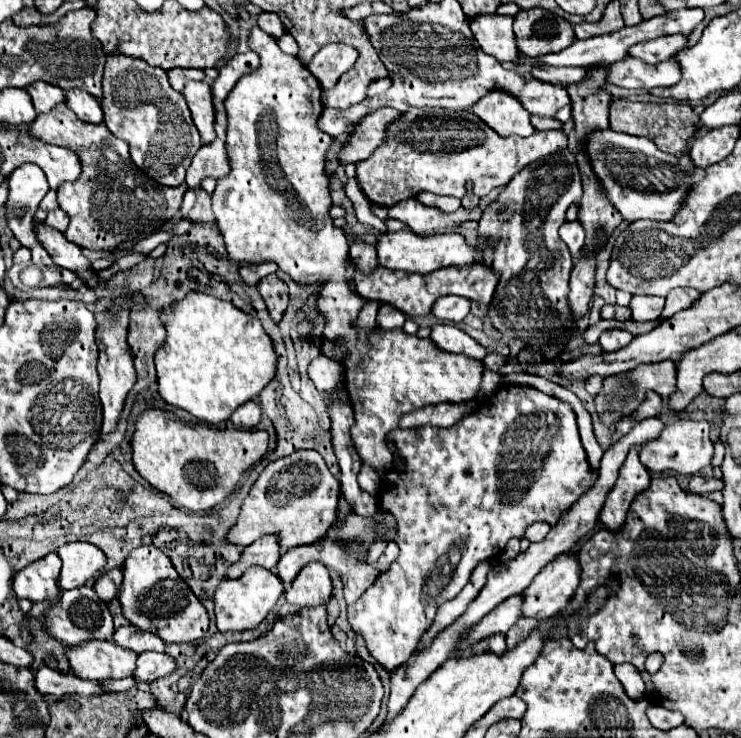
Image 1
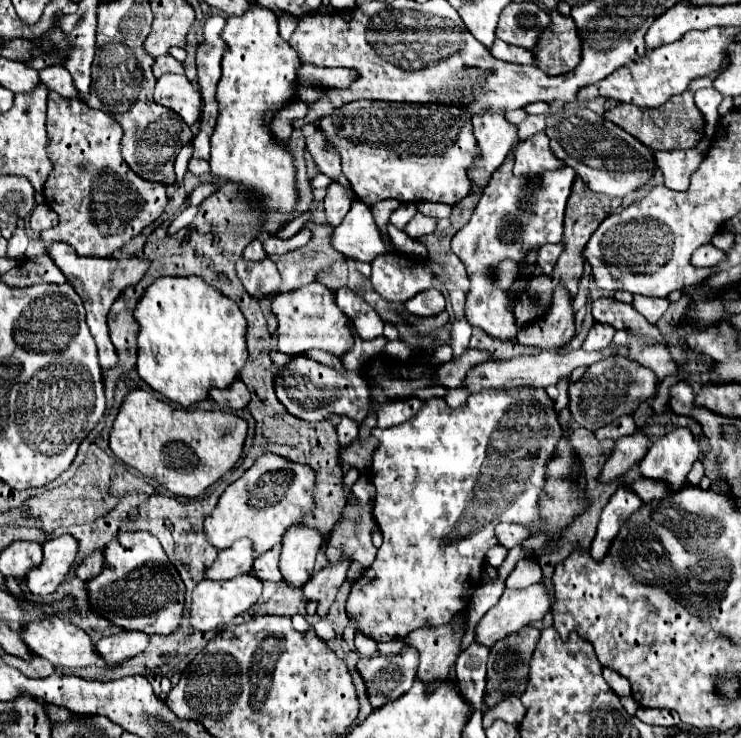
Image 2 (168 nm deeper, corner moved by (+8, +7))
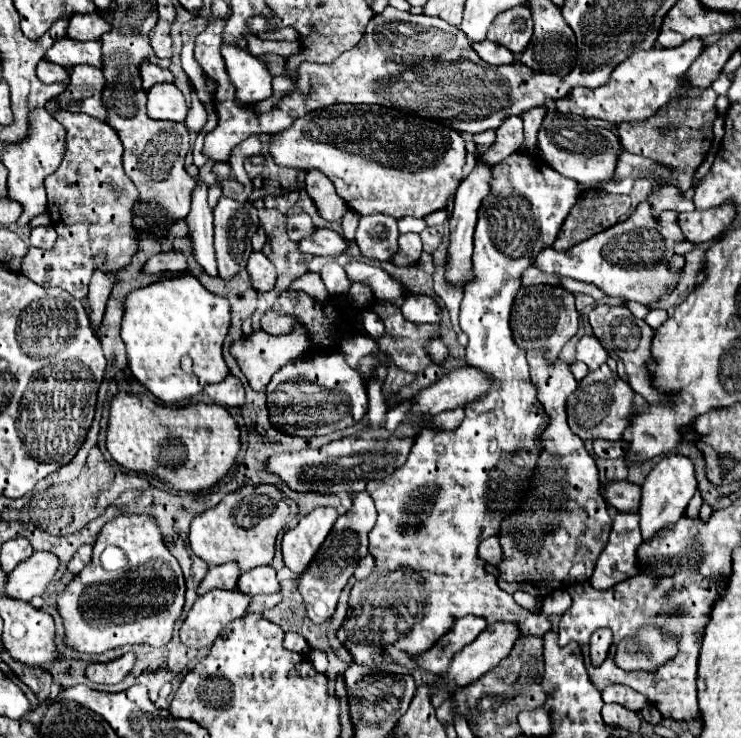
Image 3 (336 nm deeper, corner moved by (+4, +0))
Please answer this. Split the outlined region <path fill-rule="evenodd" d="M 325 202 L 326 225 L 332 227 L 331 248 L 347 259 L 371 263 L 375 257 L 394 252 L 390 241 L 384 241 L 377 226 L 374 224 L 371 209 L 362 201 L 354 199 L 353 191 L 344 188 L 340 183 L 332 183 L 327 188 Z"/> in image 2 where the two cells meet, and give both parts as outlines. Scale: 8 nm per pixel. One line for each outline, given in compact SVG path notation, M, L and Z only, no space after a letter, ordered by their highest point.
M340 183L330 184L324 198L326 225L333 228L340 224L351 209L353 200L353 191L344 188Z
M354 199L348 214L343 221L336 227L333 227L331 234L331 248L335 252L341 253L347 259L353 259L359 262L371 263L375 257L383 256L387 253L394 252L395 248L390 241L384 241L377 226L374 224L371 209L362 201Z

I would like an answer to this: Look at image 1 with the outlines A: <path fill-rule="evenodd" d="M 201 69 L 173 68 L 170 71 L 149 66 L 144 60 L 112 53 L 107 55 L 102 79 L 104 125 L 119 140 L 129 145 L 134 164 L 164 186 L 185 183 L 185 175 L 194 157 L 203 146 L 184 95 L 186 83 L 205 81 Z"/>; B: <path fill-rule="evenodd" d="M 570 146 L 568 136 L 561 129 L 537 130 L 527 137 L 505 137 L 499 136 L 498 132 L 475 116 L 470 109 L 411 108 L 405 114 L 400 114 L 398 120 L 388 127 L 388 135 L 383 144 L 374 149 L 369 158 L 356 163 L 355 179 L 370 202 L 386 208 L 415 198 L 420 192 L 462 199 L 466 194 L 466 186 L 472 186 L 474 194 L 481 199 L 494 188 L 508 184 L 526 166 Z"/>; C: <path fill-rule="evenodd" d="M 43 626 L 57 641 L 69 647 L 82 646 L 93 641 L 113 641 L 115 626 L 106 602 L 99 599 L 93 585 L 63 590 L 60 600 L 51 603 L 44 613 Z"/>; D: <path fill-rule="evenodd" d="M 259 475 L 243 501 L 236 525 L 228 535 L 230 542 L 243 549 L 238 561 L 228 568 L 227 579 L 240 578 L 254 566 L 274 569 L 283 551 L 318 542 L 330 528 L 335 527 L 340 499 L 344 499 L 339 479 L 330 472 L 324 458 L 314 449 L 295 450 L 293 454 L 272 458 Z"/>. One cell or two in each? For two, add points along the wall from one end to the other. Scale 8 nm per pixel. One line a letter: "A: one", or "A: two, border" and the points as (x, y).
A: two, border (167, 71), (166, 75), (169, 84), (181, 92)
B: one
C: one
D: two, border (243, 547), (259, 537), (271, 533), (275, 534), (280, 540), (280, 549), (282, 551)

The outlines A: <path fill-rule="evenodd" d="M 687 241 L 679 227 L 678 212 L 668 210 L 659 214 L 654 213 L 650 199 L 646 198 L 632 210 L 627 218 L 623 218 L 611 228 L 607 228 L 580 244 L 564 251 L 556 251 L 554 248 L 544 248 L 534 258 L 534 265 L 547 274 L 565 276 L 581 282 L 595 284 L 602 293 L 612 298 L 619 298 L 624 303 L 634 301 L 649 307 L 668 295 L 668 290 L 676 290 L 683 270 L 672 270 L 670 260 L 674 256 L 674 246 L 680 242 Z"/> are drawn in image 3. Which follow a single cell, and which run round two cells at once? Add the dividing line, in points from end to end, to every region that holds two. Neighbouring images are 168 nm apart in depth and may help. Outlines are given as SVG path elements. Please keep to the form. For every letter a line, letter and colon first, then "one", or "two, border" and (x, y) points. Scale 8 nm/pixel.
A: one

